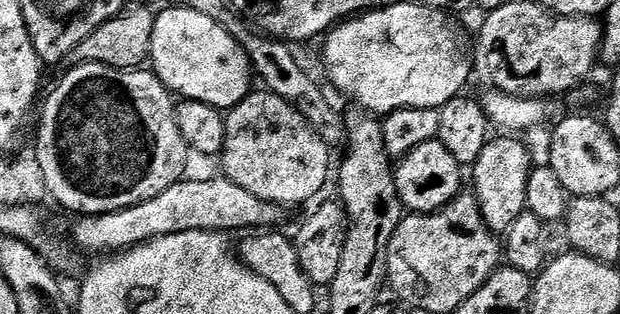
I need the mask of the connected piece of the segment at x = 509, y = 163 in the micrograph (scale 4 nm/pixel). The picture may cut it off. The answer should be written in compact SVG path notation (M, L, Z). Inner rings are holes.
M513 135L494 136L483 147L479 159L471 167L473 186L471 192L477 198L483 219L494 235L504 235L519 219L519 215L526 212L527 179L535 168L535 160L524 145L524 140ZM501 136L501 137L497 137Z

